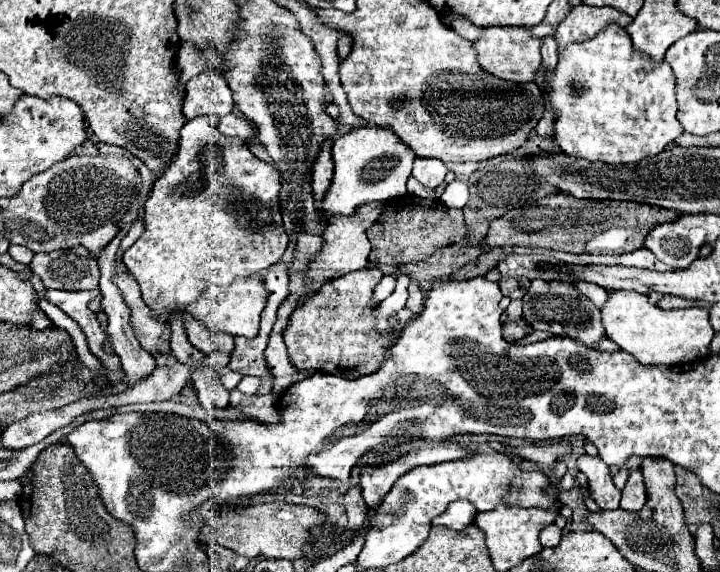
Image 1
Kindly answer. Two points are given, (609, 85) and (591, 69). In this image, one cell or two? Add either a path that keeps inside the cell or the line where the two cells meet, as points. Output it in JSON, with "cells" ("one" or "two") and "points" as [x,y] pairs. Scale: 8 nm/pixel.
{"cells":"one","points":[[598,78]]}

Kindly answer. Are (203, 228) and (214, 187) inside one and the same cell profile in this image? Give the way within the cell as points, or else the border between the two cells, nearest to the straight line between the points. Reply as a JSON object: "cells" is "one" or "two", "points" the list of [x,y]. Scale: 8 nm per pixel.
{"cells":"one","points":[[197,202]]}

